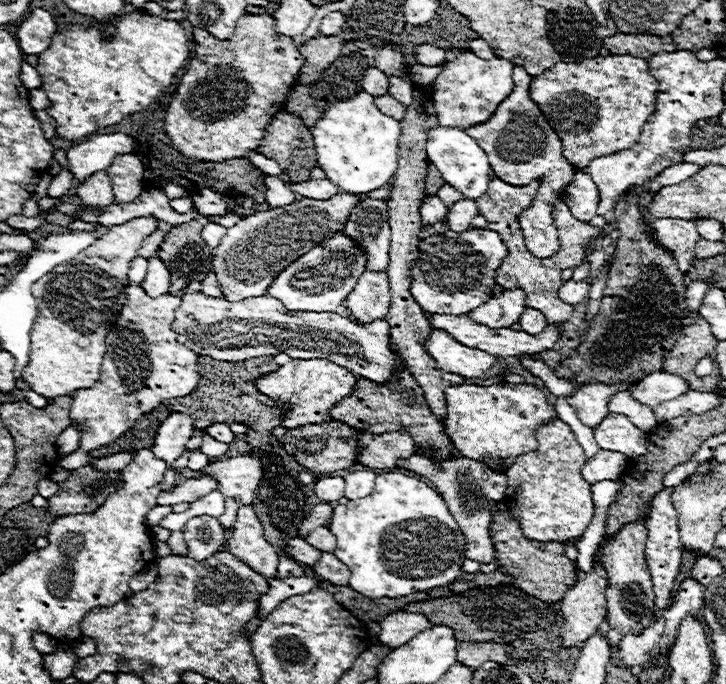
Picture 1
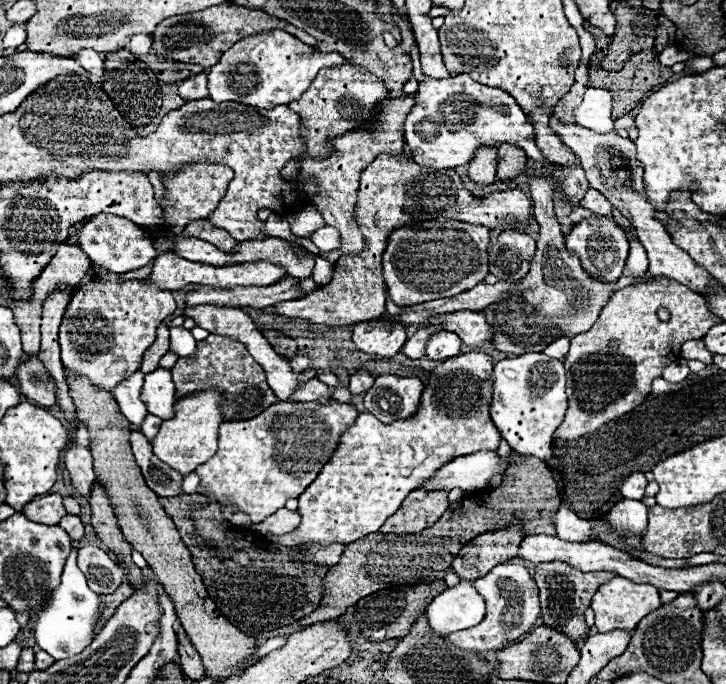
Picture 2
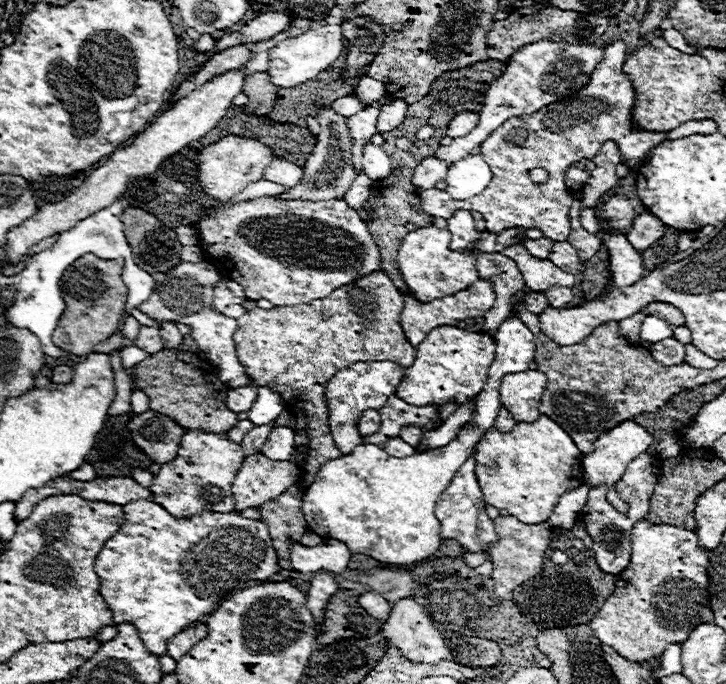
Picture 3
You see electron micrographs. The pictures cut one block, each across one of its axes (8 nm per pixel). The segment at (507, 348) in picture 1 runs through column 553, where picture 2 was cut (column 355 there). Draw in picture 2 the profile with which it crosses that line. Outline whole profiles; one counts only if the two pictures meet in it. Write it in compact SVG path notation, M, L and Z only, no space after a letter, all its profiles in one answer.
M380 320L356 324L352 330L352 340L360 352L382 358L392 358L394 354L398 354L406 338L408 336L402 326L388 326L388 322Z

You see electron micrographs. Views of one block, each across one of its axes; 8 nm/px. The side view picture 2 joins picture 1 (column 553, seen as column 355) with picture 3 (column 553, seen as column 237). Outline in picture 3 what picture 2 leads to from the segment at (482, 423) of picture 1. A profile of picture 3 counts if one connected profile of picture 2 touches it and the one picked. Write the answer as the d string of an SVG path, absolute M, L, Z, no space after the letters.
M544 414L532 424L516 424L510 434L488 430L474 450L474 460L476 478L486 502L526 524L548 520L560 494L582 484L580 450L572 438Z

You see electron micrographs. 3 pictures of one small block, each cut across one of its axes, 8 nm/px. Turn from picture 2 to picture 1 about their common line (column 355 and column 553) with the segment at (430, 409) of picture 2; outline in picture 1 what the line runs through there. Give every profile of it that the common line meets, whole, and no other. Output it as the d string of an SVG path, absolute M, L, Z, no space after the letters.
M562 420L542 426L542 430L538 430L538 442L538 450L518 456L514 466L506 470L508 486L504 502L516 516L522 526L522 534L528 540L564 542L568 538L578 538L588 528L594 514L590 484L580 474L586 462L584 450L572 428Z

